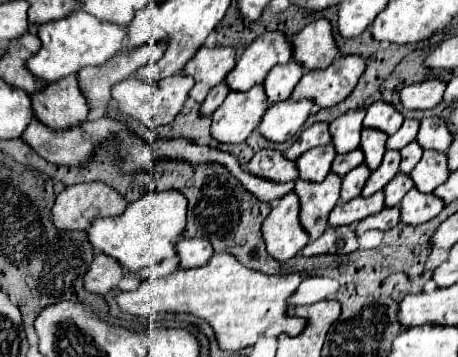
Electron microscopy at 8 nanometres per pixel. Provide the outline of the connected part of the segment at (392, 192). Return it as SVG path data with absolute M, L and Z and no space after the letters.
M398 174L392 178L392 182L384 188L384 198L386 198L386 208L394 208L400 204L402 196L412 188L412 180L406 174Z

